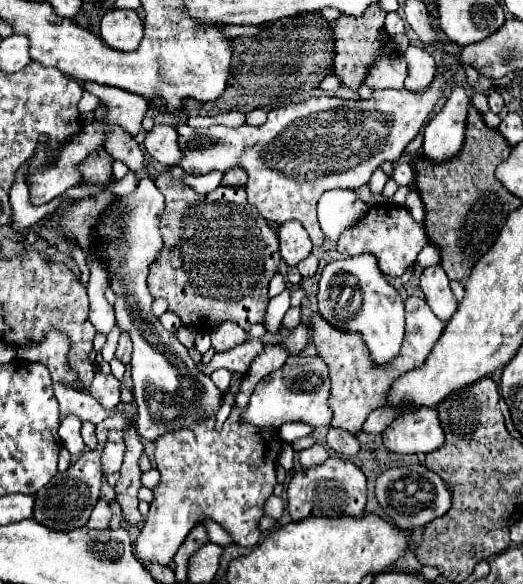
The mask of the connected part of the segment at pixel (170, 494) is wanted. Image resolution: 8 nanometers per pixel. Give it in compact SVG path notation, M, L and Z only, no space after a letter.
M270 345L260 357L256 357L256 363L252 363L244 375L236 403L222 431L216 431L214 419L208 419L206 423L170 431L156 439L154 455L160 471L160 483L154 489L150 513L134 543L134 549L144 563L158 563L168 567L188 531L200 523L202 517L214 519L236 545L252 547L258 543L260 531L256 525L264 515L264 501L272 495L276 485L274 467L282 441L274 429L258 429L254 425L242 423L240 413L248 405L248 397L256 383L268 373L280 369L286 359L286 349Z

